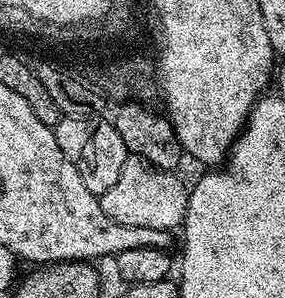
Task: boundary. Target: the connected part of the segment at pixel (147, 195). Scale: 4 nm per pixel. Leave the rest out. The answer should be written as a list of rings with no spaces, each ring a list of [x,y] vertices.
[[[128,155],[125,166],[121,166],[121,178],[117,178],[114,186],[109,186],[105,194],[99,197],[101,210],[113,218],[113,222],[121,222],[121,226],[149,226],[153,230],[175,230],[180,227],[187,213],[188,189],[178,180],[175,172],[165,172],[155,168],[139,156]]]

